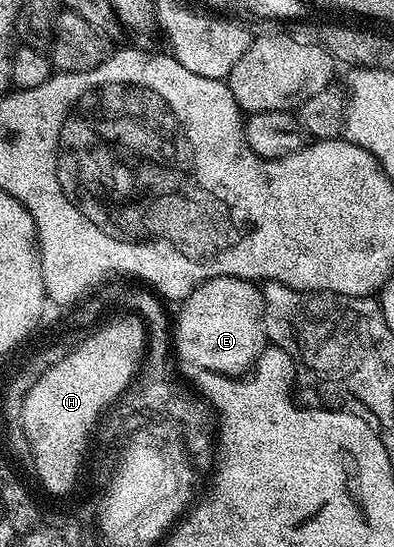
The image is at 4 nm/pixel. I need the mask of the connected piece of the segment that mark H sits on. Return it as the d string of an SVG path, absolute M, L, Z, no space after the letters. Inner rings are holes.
M129 314L118 320L101 335L87 335L75 352L74 349L67 351L66 356L28 390L21 402L20 415L25 419L26 432L34 445L38 473L42 474L39 482L54 491L67 488L72 481L82 439L87 429L91 429L94 413L103 401L109 402L122 388L127 377L134 378L136 368L146 355L146 328L140 317Z

